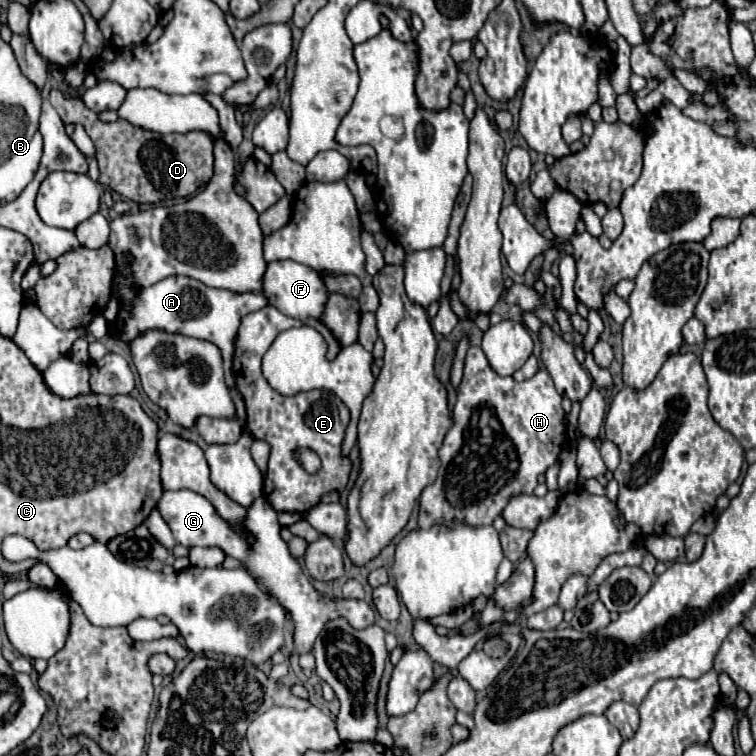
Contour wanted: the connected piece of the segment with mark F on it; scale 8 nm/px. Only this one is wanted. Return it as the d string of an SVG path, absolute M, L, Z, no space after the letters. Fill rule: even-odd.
M273 261L267 265L263 277L263 295L269 299L269 305L277 307L281 313L297 319L319 317L327 301L327 287L315 269L297 261Z

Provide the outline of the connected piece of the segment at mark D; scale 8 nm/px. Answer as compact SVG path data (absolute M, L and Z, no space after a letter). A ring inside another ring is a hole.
M53 89L51 105L57 109L65 123L81 123L87 135L93 139L95 157L99 161L99 183L125 199L137 203L157 203L177 197L193 195L201 185L207 185L213 177L213 137L205 131L191 133L149 133L131 123L117 119L115 123L103 123L97 115L85 107L79 97L65 99L61 91Z

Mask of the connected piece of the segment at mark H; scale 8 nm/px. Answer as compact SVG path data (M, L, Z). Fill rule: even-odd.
M469 347L465 375L457 389L457 403L453 407L453 425L439 447L439 475L435 483L425 487L421 493L417 525L429 529L433 523L459 521L459 517L467 525L491 525L513 495L531 495L537 487L537 477L545 473L549 465L557 463L565 443L565 411L561 399L563 397L557 393L547 369L539 369L535 377L519 383L513 377L499 377L493 373L481 347Z

